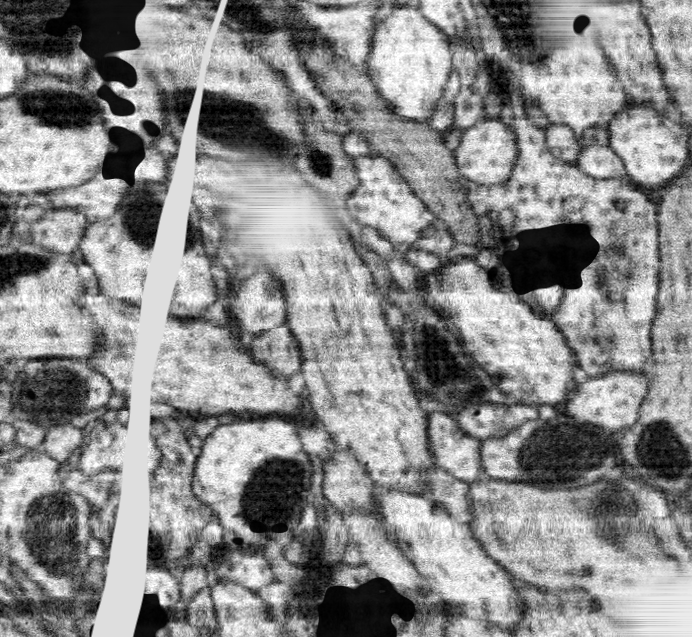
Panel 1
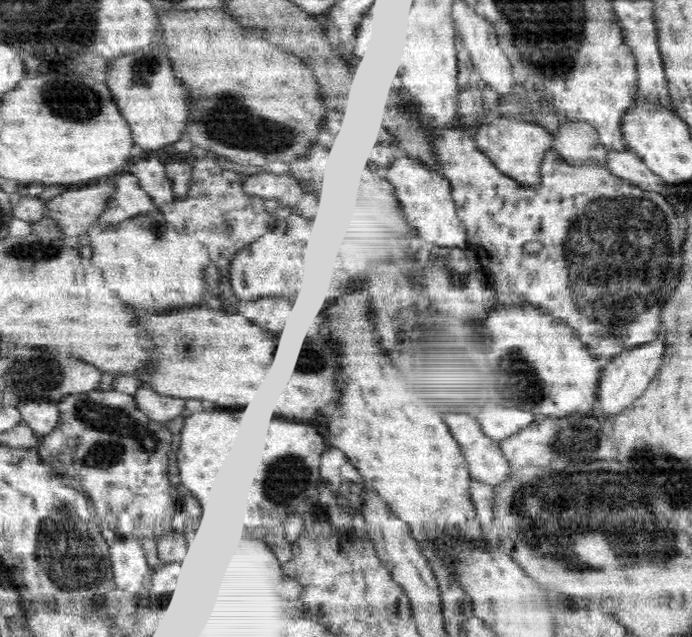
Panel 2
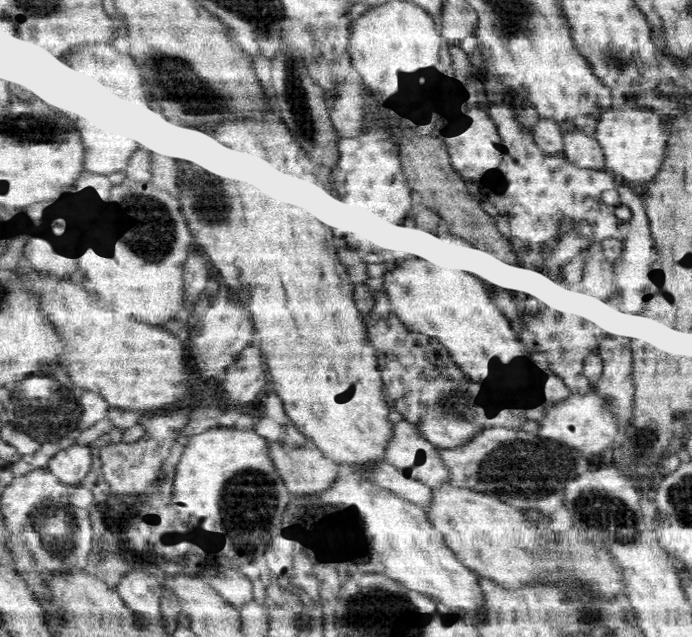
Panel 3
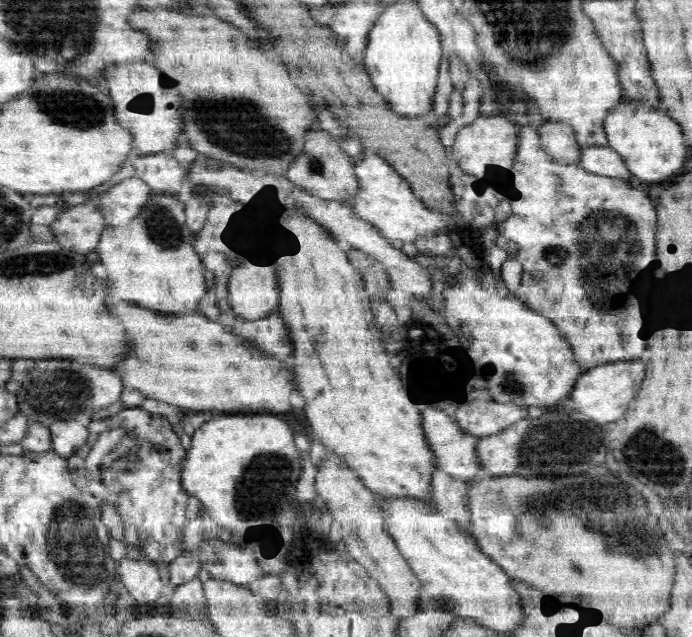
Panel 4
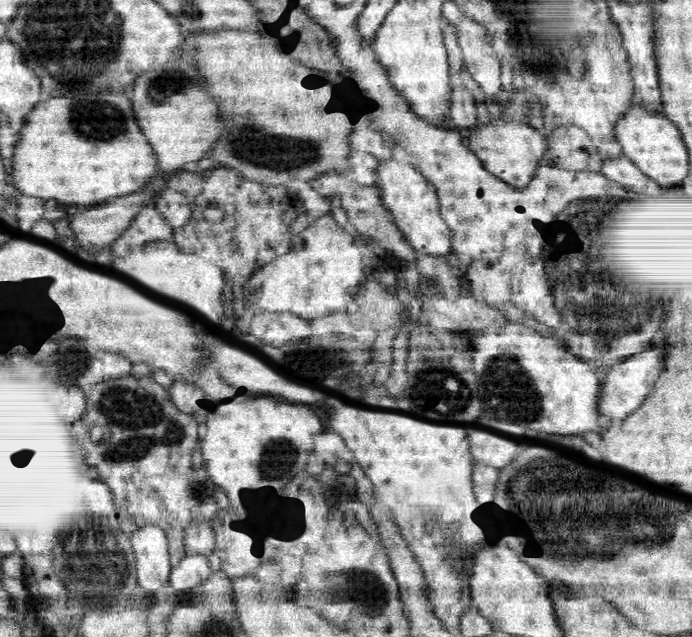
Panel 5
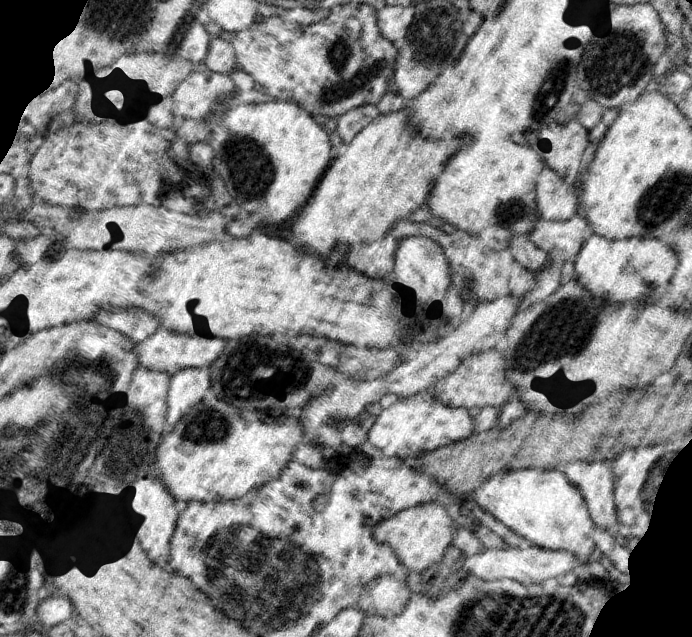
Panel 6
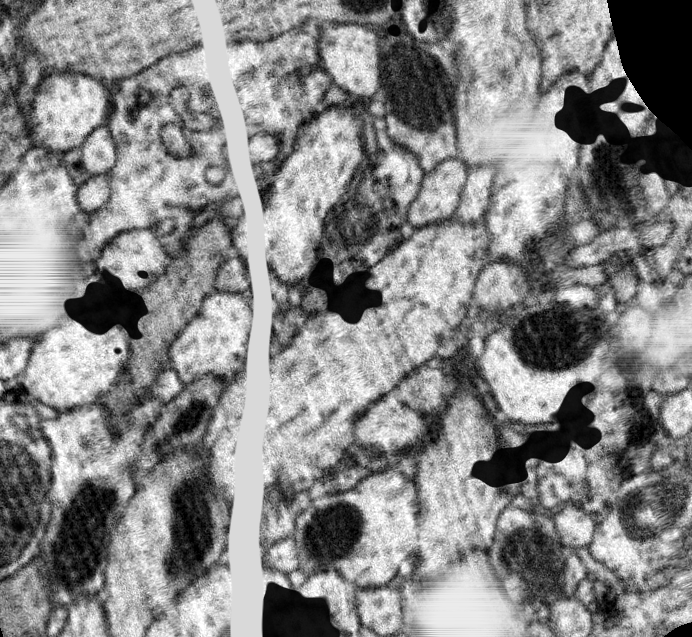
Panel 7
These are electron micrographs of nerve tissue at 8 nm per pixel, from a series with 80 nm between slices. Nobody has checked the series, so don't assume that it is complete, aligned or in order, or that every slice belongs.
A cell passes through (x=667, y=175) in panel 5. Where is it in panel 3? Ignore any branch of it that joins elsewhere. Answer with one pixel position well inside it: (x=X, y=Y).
(x=635, y=140)

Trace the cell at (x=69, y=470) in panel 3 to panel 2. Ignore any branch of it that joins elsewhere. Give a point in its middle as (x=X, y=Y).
(x=42, y=414)

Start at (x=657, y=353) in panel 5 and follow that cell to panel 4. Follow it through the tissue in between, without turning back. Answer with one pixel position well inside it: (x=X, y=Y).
(x=603, y=394)

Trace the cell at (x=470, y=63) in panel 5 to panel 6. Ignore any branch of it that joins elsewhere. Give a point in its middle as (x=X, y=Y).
(x=534, y=566)

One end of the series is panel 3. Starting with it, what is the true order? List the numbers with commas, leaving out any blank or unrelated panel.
3, 7, 1, 4, 6, 2, 5

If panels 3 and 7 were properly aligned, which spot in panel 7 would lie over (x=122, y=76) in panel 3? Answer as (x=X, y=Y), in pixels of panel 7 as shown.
(x=203, y=616)

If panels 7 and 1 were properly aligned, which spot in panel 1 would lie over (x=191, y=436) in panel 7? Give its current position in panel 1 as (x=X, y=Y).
(x=296, y=146)

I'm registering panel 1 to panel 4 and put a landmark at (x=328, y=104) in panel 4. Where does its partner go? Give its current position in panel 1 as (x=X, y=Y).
(x=335, y=106)

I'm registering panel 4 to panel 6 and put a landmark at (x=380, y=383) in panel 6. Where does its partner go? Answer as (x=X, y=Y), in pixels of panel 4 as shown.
(x=384, y=256)

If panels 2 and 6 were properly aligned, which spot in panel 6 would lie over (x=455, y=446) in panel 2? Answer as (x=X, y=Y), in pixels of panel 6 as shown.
(x=188, y=340)

